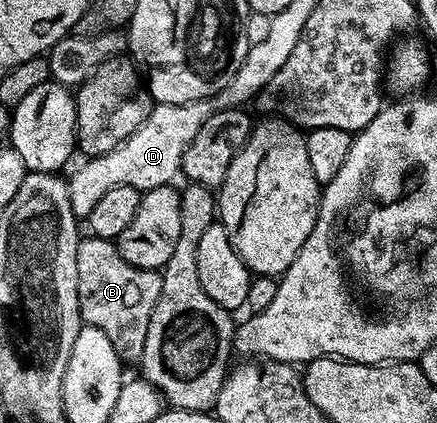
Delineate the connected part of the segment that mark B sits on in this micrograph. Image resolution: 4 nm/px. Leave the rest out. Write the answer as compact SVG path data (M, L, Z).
M82 238L78 242L77 256L75 257L82 324L86 327L103 329L103 333L107 333L111 345L115 345L115 353L119 358L126 364L136 364L143 357L143 345L147 345L147 325L151 321L155 301L159 301L161 272L160 270L144 271L131 265L118 253L117 244L112 239L88 238Z

